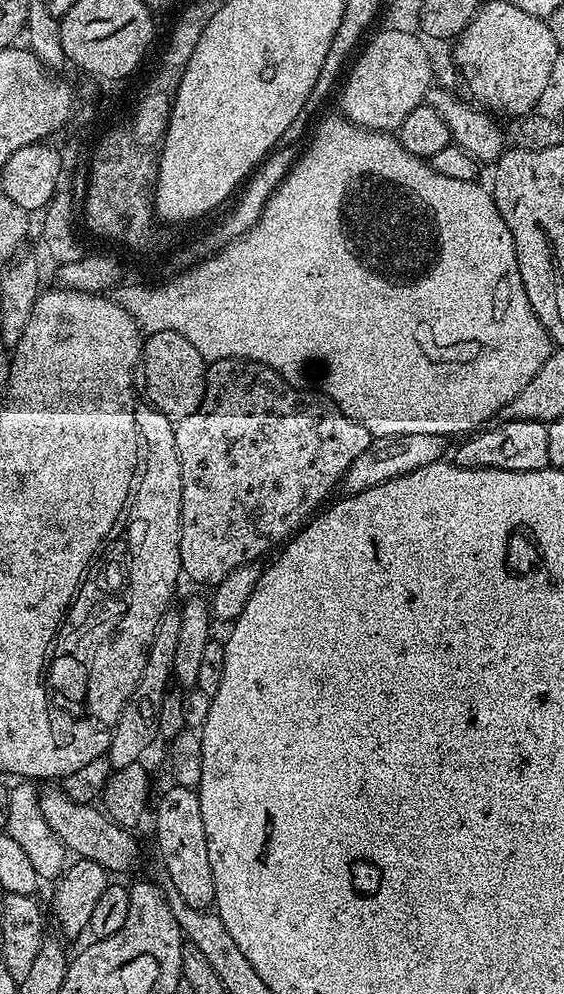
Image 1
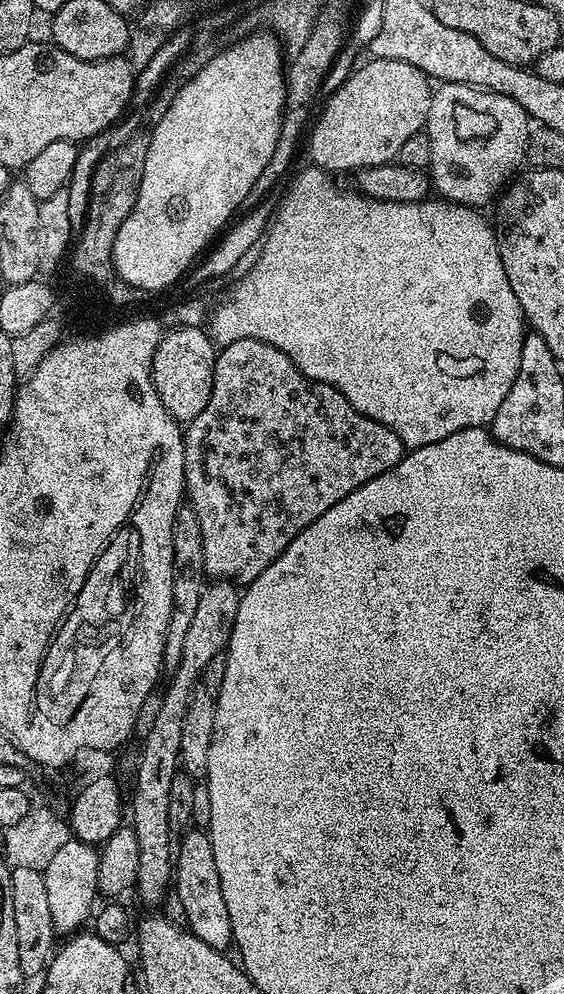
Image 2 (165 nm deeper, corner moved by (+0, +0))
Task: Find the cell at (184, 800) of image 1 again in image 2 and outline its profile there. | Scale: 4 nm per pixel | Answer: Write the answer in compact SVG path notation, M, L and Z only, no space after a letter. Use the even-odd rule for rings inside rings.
M188 830L179 837L178 847L174 852L174 889L186 910L188 931L202 938L206 946L231 949L233 942L230 914L226 911L226 901L222 898L222 882L218 882L218 866L214 866L214 846L207 831Z

